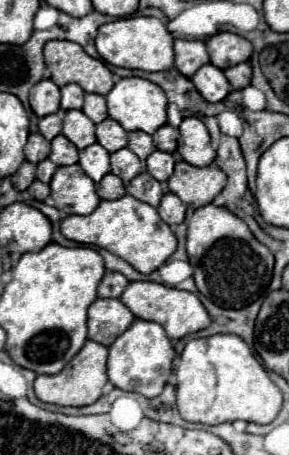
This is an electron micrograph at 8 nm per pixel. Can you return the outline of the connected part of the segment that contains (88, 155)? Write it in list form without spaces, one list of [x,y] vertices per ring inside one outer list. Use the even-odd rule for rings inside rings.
[[[93,143],[91,147],[87,147],[79,153],[79,165],[95,183],[99,183],[103,179],[103,175],[107,175],[111,171],[109,153],[99,143]]]

